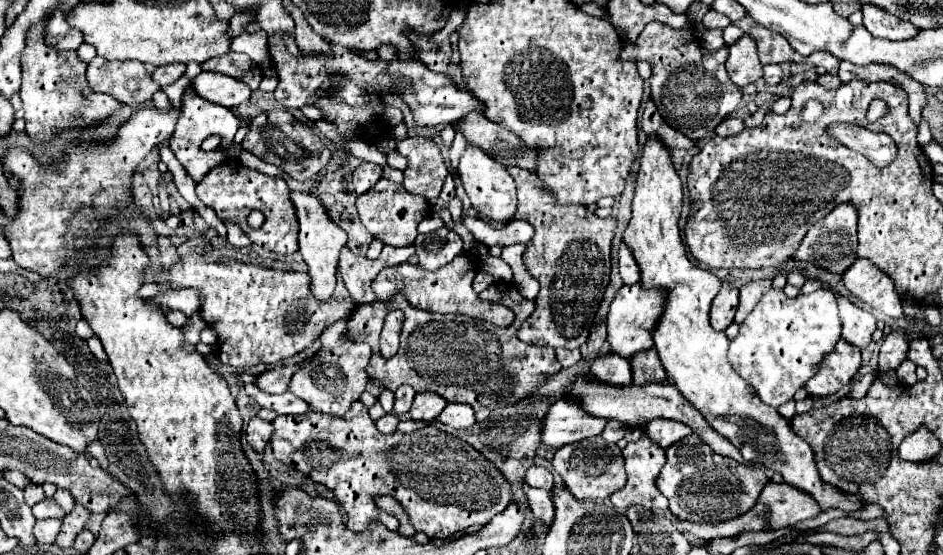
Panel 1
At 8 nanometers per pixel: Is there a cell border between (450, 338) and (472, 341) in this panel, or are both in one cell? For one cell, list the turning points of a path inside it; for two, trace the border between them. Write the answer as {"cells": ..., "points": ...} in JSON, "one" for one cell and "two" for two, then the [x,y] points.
{"cells":"one","points":[[461,339]]}

